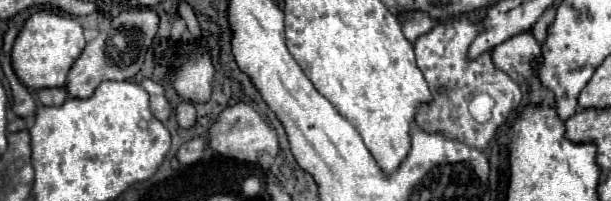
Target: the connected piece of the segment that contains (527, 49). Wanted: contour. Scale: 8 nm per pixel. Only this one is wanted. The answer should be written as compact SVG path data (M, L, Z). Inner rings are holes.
M530 32L516 34L492 50L494 66L506 72L518 84L522 84L534 74L530 60L538 56L540 56L540 44Z

